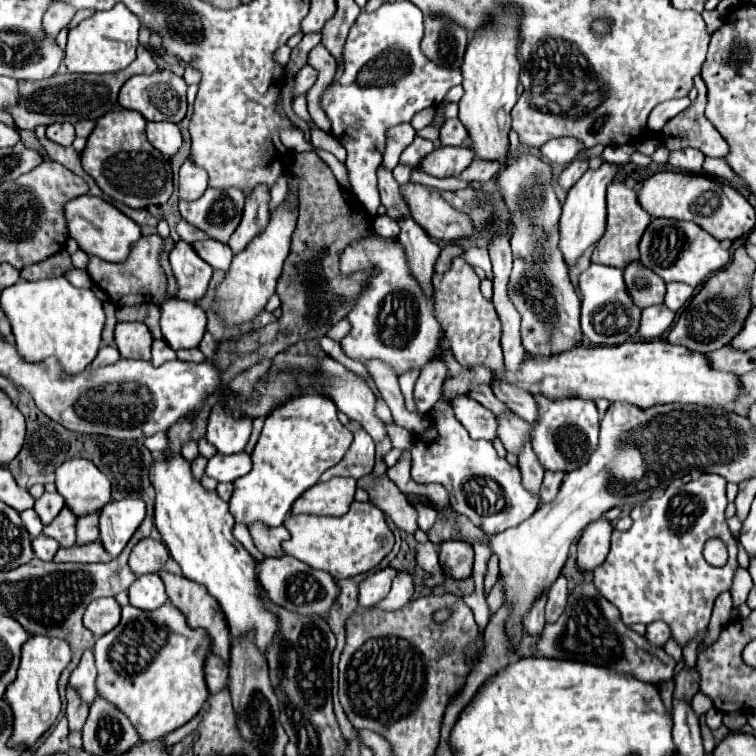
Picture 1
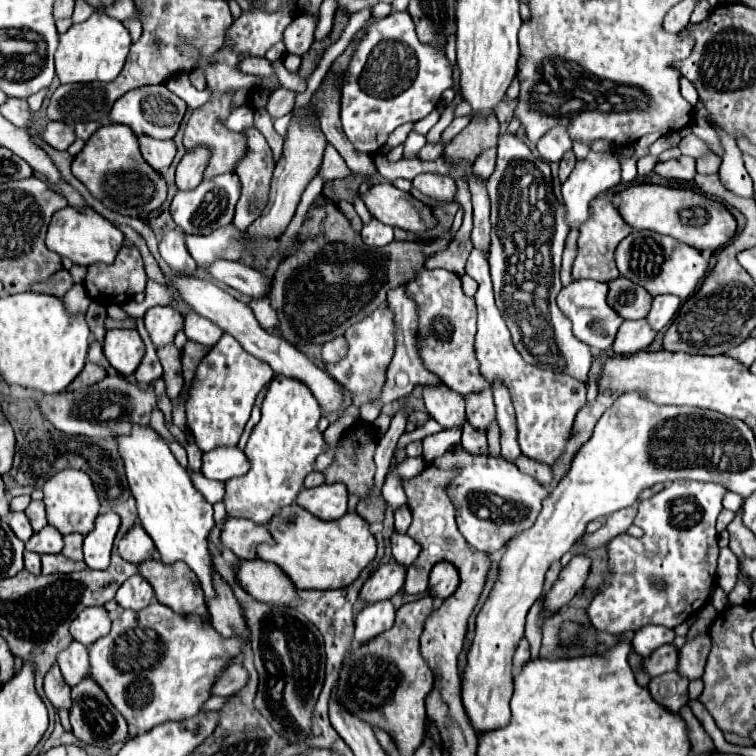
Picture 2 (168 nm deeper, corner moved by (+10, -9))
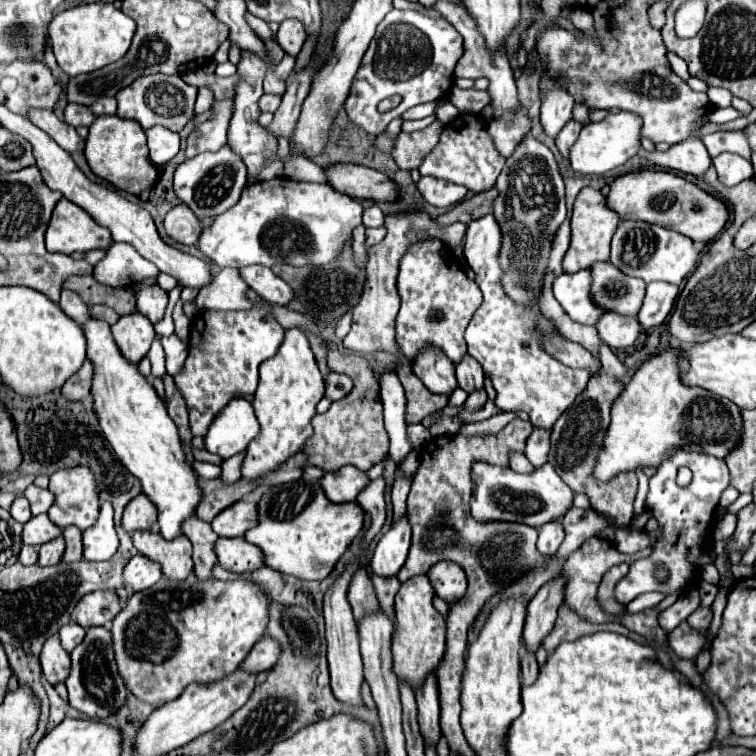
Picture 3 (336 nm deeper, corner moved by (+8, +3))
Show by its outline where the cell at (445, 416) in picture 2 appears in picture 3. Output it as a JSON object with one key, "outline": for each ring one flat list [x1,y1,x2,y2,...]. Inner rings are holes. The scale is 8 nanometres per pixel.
{"outline":[[421,352,419,358,413,362,413,372,433,394,451,396,451,392,457,388,455,366,451,360,447,360,447,356,443,356,443,352]]}

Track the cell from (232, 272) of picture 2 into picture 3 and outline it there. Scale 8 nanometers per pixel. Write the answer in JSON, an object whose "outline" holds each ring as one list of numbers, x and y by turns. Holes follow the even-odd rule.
{"outline":[[255,264,255,266,241,268,241,278,249,284,249,288,253,288,267,302,285,306,287,302,293,300,293,292,289,284,283,282,279,276,275,276,273,270,267,266]]}

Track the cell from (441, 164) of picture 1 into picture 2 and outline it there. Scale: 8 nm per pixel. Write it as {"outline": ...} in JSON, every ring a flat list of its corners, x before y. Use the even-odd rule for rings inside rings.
{"outline":[[421,174,413,180,413,186,423,194,433,198,439,204,449,204,455,200,457,186,449,176,437,176,437,174]]}

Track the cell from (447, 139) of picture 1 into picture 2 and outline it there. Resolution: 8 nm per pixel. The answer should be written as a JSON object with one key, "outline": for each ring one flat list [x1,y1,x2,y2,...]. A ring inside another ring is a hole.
{"outline":[[461,116,461,118,453,118,453,122,449,124,449,128,443,132,443,136,441,136,441,142,445,144,445,142,449,142,449,140,453,140,467,124,471,122,471,118,469,116]]}

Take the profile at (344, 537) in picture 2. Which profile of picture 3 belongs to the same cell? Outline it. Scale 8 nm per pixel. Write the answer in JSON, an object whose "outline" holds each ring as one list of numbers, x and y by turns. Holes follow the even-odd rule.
{"outline":[[297,480,289,484,275,484,267,492,263,492,263,496,259,498,259,524,245,534,245,540,263,550,265,564,269,568,283,574,291,574,299,580,323,580,333,572,339,558,347,552,355,536,361,532,363,520,365,512,363,508,359,508,357,502,333,504,325,498,317,482]]}

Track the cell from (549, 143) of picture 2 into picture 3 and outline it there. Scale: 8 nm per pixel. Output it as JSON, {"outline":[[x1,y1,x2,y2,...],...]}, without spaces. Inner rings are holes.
{"outline":[[541,80,541,126,547,136,555,138,559,130,573,118,573,98,559,88,555,80]]}

